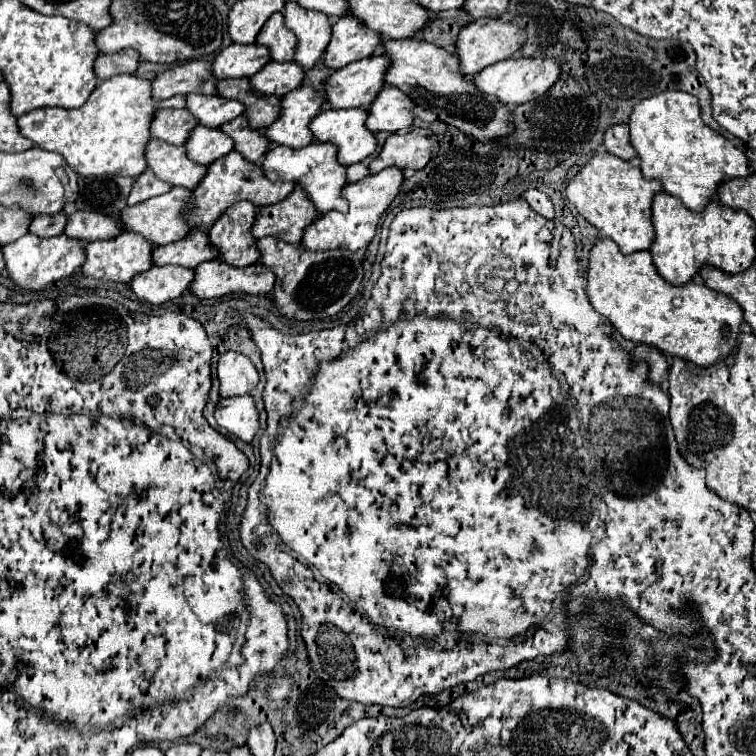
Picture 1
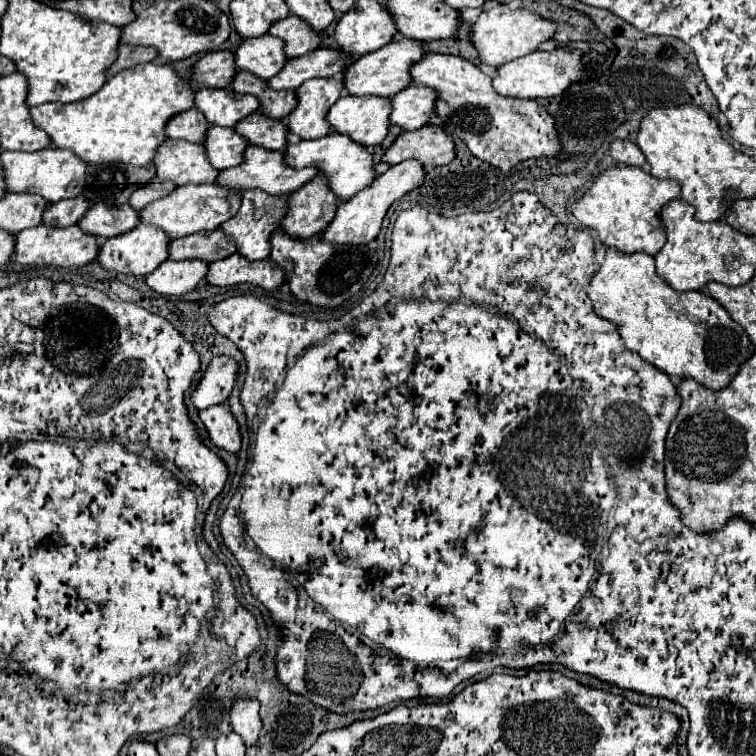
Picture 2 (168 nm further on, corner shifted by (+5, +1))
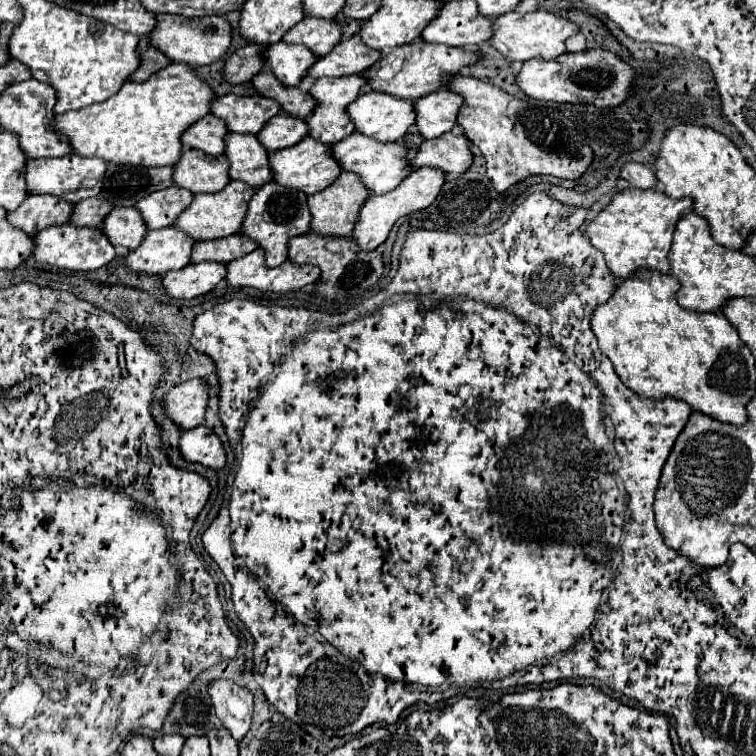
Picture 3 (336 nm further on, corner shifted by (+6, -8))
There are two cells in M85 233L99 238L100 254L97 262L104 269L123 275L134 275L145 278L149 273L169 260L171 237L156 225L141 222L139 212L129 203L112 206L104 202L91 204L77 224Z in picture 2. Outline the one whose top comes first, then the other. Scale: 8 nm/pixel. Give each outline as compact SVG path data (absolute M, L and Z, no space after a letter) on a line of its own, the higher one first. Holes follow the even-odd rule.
M99 202L91 204L77 225L85 233L99 238L99 242L103 243L110 237L132 231L139 223L139 212L129 203L112 206Z
M141 222L132 231L116 235L116 237L110 237L110 239L103 242L97 262L104 269L123 275L130 274L145 278L149 273L154 272L161 263L169 260L170 242L171 237L164 230L156 225Z

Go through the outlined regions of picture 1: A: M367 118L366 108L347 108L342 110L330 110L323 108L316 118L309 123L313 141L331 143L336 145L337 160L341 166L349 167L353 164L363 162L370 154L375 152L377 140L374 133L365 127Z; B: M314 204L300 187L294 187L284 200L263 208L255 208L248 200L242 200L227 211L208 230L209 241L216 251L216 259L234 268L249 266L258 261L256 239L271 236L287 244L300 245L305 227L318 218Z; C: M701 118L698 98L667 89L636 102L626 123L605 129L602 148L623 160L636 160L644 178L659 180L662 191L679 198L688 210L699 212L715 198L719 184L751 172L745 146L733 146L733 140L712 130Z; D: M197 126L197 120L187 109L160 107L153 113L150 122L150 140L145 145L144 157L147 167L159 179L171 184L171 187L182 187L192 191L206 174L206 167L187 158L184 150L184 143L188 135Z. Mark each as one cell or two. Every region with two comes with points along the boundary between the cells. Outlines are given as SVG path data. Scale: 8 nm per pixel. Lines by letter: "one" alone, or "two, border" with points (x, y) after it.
A: one
B: two, border (258, 209), (249, 231), (256, 238)
C: two, border (627, 122), (629, 140), (636, 152), (636, 160)
D: two, border (150, 137), (152, 136), (183, 147)

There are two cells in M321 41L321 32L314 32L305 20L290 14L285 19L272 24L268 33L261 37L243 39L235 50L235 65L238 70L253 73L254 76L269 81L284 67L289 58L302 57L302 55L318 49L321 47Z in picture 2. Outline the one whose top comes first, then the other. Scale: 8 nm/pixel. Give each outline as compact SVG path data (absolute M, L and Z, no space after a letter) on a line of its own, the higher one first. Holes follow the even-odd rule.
M293 14L272 24L268 33L283 39L288 58L302 57L321 47L321 32L314 32L305 20Z
M270 33L243 39L241 42L235 50L235 65L238 70L253 73L254 76L269 81L289 61L283 39Z

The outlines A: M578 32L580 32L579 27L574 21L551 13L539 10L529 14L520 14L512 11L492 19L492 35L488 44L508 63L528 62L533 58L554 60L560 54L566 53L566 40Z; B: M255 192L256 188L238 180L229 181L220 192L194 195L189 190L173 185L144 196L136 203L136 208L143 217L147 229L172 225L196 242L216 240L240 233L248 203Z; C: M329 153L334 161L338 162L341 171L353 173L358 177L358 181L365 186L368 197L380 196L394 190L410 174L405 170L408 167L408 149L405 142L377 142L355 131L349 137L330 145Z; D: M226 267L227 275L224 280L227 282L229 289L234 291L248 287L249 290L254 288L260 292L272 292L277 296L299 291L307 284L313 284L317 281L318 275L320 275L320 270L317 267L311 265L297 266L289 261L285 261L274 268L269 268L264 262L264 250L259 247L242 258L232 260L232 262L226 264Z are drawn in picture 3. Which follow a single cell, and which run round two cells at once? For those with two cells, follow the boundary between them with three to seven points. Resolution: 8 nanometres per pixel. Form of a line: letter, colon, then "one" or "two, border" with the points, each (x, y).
A: one
B: two, border (194, 195), (188, 206), (175, 217), (172, 225)
C: one
D: one

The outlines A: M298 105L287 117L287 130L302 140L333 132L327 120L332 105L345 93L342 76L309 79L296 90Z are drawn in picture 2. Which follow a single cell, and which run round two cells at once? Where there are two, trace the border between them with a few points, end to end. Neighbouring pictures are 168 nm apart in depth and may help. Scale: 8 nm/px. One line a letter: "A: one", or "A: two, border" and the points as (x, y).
A: one

